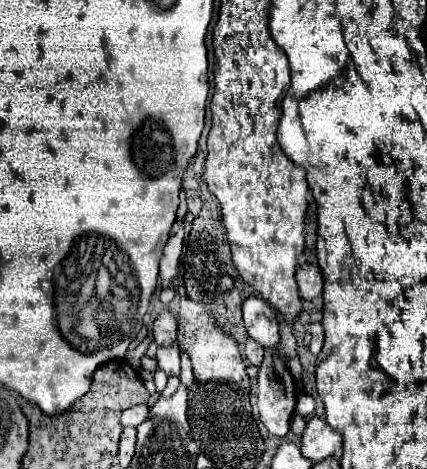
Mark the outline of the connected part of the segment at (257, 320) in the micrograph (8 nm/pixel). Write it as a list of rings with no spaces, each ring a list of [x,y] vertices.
[[[251,296],[243,302],[243,324],[255,342],[275,354],[279,352],[279,320],[275,310],[265,300]]]

